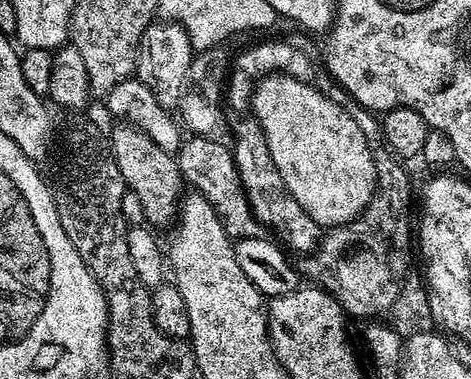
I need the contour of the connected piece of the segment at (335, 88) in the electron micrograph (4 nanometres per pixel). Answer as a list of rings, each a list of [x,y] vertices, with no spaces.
[[[315,66],[308,69],[311,74],[311,84],[316,84],[321,93],[327,98],[331,98],[337,105],[343,106],[347,114],[354,118],[359,128],[363,131],[363,136],[367,138],[367,144],[372,150],[373,161],[376,164],[376,190],[373,200],[365,211],[351,222],[339,224],[336,228],[330,228],[322,235],[321,243],[313,252],[306,255],[299,264],[299,272],[305,276],[310,285],[322,288],[327,294],[331,294],[341,303],[341,309],[345,311],[346,317],[369,316],[365,318],[377,318],[380,312],[388,313],[392,309],[395,298],[399,298],[399,290],[405,287],[411,262],[411,184],[409,176],[405,172],[402,164],[390,151],[389,146],[382,134],[380,119],[362,107],[360,103],[349,95],[339,85],[328,71]]]

